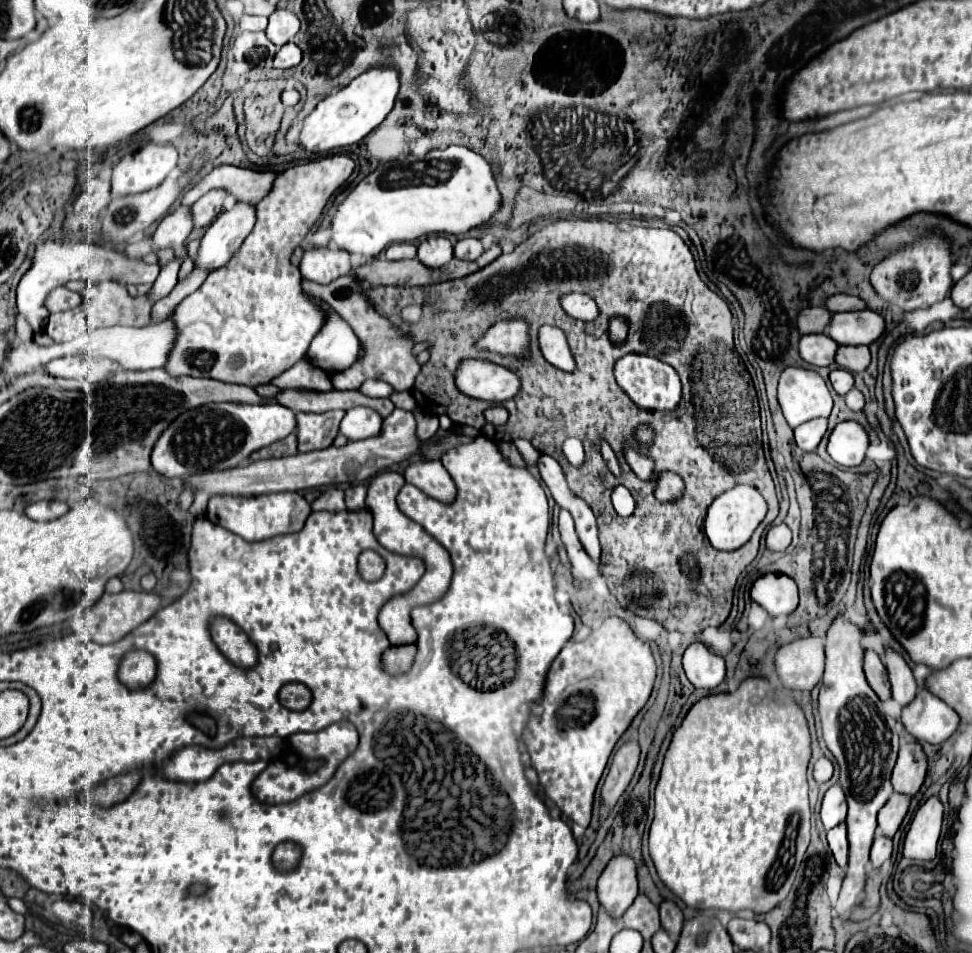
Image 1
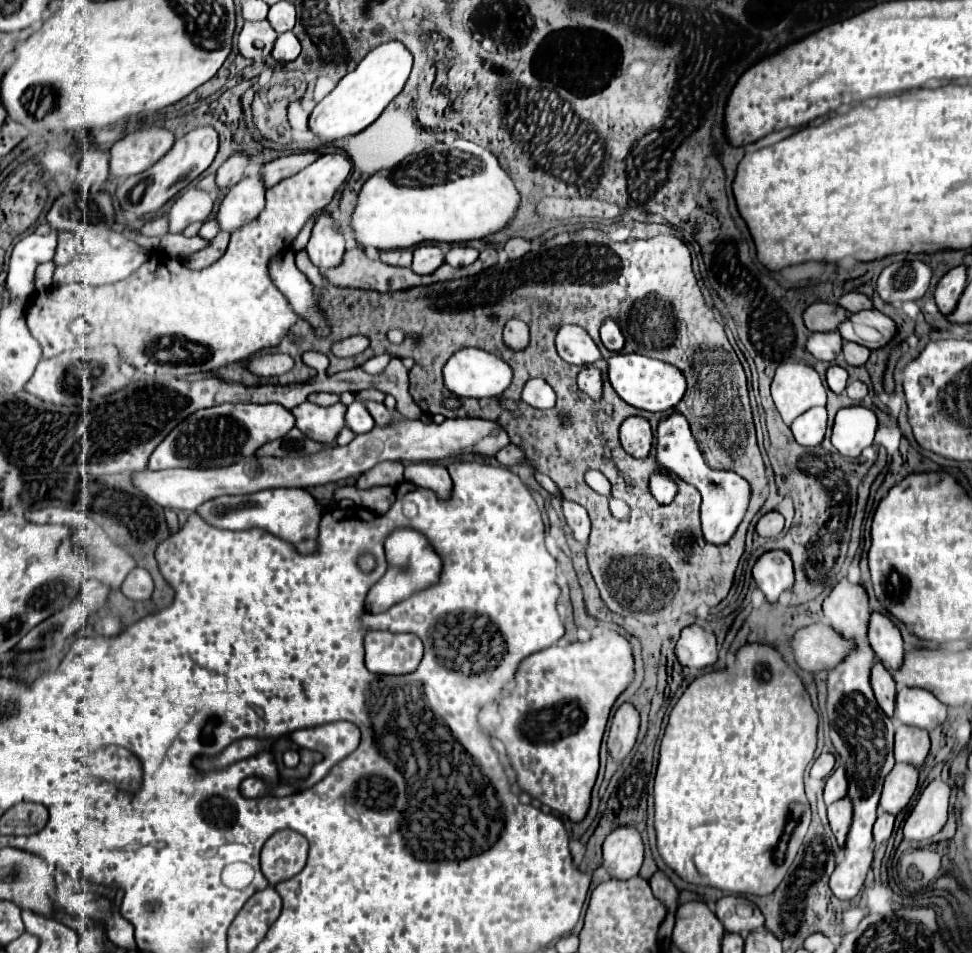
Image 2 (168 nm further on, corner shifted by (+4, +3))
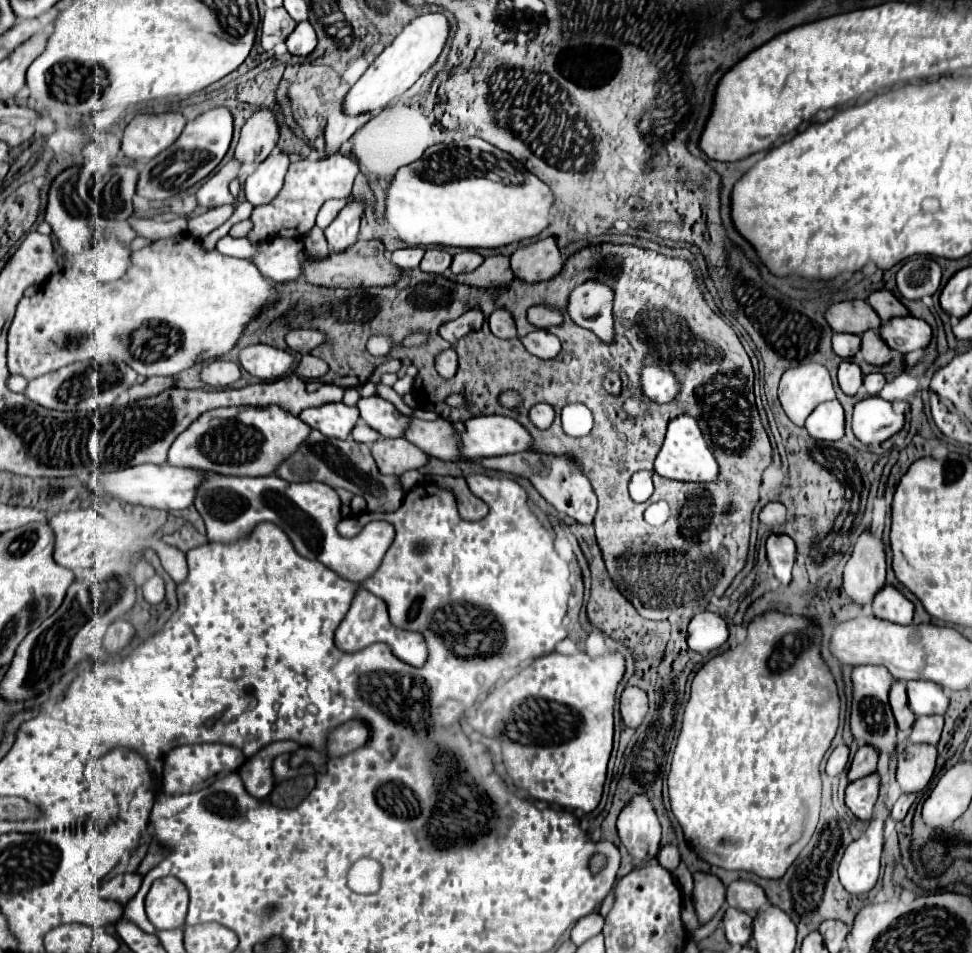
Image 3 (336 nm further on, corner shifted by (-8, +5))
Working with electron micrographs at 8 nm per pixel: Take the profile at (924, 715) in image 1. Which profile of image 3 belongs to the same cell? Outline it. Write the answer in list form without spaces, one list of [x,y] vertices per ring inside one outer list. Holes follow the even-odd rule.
[[[909,681],[907,697],[915,715],[945,715],[949,707],[949,697],[933,681]]]

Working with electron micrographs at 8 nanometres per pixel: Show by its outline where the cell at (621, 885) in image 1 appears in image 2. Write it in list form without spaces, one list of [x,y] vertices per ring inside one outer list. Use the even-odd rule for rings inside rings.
[[[619,825],[605,837],[603,865],[615,879],[629,879],[637,875],[643,855],[645,845],[635,825]]]

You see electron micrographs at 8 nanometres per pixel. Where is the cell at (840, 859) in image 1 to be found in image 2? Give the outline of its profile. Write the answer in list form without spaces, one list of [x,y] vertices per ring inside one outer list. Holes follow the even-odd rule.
[[[843,797],[827,807],[827,815],[829,815],[829,823],[839,845],[843,845],[847,831],[851,827],[851,821],[853,821],[853,803],[849,801],[849,797]]]

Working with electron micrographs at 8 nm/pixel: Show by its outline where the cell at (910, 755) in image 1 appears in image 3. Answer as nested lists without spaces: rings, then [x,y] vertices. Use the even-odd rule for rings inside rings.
[[[931,715],[931,717],[917,717],[913,723],[913,729],[909,733],[909,743],[929,743],[937,745],[943,731],[943,717]]]

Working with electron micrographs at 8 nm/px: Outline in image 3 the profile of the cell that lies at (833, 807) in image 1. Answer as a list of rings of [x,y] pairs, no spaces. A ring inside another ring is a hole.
[[[859,747],[859,751],[855,753],[853,757],[853,763],[849,767],[849,773],[847,773],[847,779],[849,783],[857,781],[857,779],[863,779],[865,775],[871,775],[875,773],[877,769],[877,751],[873,747]]]

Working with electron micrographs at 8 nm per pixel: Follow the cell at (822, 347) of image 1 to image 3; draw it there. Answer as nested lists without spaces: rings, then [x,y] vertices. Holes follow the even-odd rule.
[[[833,333],[833,351],[843,357],[849,359],[853,355],[857,355],[861,347],[861,337],[853,335],[853,333]]]

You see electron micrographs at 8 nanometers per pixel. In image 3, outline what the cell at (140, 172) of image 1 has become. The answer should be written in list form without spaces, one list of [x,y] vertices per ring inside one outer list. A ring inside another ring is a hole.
[[[181,113],[137,115],[125,127],[121,151],[131,161],[151,161],[177,141],[177,137],[183,133],[185,123],[187,121]]]

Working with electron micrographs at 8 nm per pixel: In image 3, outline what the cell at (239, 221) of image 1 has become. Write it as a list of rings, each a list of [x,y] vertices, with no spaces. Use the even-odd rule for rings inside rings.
[[[285,153],[269,155],[245,181],[245,199],[253,205],[271,203],[283,187],[283,177],[289,167],[289,157]]]

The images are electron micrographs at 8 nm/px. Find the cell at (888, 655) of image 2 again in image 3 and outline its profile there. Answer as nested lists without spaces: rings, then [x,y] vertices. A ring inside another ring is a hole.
[[[887,585],[881,595],[875,595],[873,599],[873,615],[889,623],[909,625],[913,619],[913,603],[907,601],[895,587]]]

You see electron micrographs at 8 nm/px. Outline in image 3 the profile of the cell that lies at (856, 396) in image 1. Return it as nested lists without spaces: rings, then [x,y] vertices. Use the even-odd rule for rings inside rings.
[[[869,373],[869,375],[865,375],[863,385],[869,395],[879,395],[879,391],[885,385],[885,377],[883,377],[883,373]]]

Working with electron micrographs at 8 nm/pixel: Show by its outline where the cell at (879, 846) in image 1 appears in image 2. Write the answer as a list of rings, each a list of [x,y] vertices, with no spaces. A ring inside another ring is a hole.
[[[881,813],[875,821],[875,827],[873,827],[873,837],[875,837],[875,843],[881,843],[885,839],[891,837],[893,833],[893,821],[895,821],[895,815],[891,813]]]

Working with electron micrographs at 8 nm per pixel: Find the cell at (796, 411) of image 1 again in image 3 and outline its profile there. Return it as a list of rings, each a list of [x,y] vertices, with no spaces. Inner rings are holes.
[[[805,363],[787,369],[779,383],[779,401],[787,417],[795,425],[803,425],[813,409],[835,397],[833,381],[827,367],[819,363]]]

